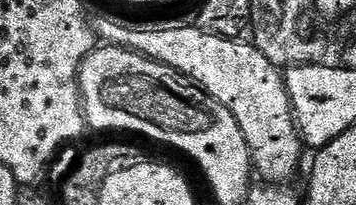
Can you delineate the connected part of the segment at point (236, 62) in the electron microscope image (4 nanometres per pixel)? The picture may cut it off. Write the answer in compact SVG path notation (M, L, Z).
M109 16L92 21L98 41L110 48L138 52L149 60L166 64L182 76L188 76L198 88L215 98L231 114L243 130L253 170L269 186L285 186L301 164L303 141L293 119L293 107L285 89L282 69L272 64L251 42L212 36L202 28L137 28L132 32L125 24L116 24Z

